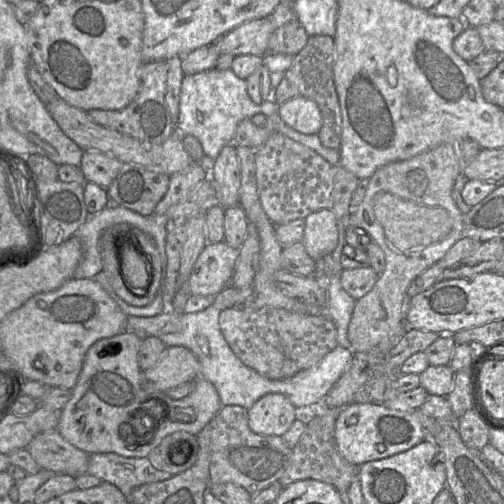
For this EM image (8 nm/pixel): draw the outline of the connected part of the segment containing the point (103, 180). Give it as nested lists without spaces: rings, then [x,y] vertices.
[[[98,150],[83,152],[80,170],[86,182],[107,189],[118,175],[123,163],[113,156]]]

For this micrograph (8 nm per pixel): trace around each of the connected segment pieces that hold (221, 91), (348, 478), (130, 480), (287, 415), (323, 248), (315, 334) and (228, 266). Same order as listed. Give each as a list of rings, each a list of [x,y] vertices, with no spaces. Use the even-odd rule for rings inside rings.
[[[213,68],[193,75],[184,75],[176,131],[180,135],[196,137],[203,147],[204,154],[215,160],[224,146],[233,143],[239,123],[243,119],[260,113],[272,122],[275,131],[281,132],[292,140],[312,149],[330,165],[339,165],[339,149],[323,146],[317,134],[302,134],[289,127],[279,115],[279,106],[275,100],[270,99],[270,92],[268,100],[262,104],[254,103],[247,92],[246,80],[237,77],[232,69],[217,70]]]
[[[326,408],[316,412],[315,417],[310,417],[305,429],[292,450],[288,467],[279,479],[283,487],[305,479],[313,479],[328,483],[341,492],[347,492],[352,480],[359,477],[359,467],[349,463],[338,451],[335,440],[335,423],[341,408]]]
[[[115,453],[90,455],[86,473],[115,485],[126,498],[135,487],[173,476],[154,468],[148,457],[126,458]]]
[[[281,393],[264,395],[248,410],[250,429],[261,435],[282,436],[296,419],[296,407]]]
[[[321,209],[305,219],[302,243],[311,258],[320,260],[330,255],[338,243],[338,220],[332,209]]]
[[[247,303],[221,311],[218,321],[234,354],[246,366],[271,380],[289,378],[311,368],[338,346],[336,327],[325,313],[299,314]]]
[[[225,241],[208,242],[200,253],[190,277],[188,289],[193,296],[216,296],[229,284],[239,257],[239,249]]]

